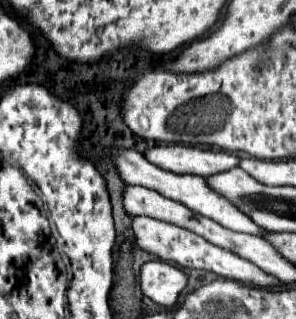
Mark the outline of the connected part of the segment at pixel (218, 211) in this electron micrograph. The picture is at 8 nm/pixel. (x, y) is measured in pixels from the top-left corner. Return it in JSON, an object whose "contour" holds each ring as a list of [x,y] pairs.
{"contour":[[[122,150],[122,152],[114,152],[112,154],[112,162],[116,164],[122,180],[126,184],[138,184],[138,186],[146,186],[146,188],[154,188],[154,190],[160,190],[166,198],[172,198],[176,202],[182,202],[184,206],[188,206],[190,210],[194,210],[196,214],[202,214],[206,218],[212,218],[214,222],[222,224],[224,228],[230,228],[234,232],[246,232],[246,234],[256,234],[256,236],[266,236],[268,230],[264,230],[262,226],[254,224],[252,218],[248,214],[244,214],[240,208],[236,208],[228,198],[220,196],[218,192],[214,192],[206,178],[202,176],[194,176],[194,174],[174,174],[174,172],[168,172],[168,170],[162,170],[158,168],[156,164],[148,162],[144,158],[144,154],[136,152],[136,150]]]}

